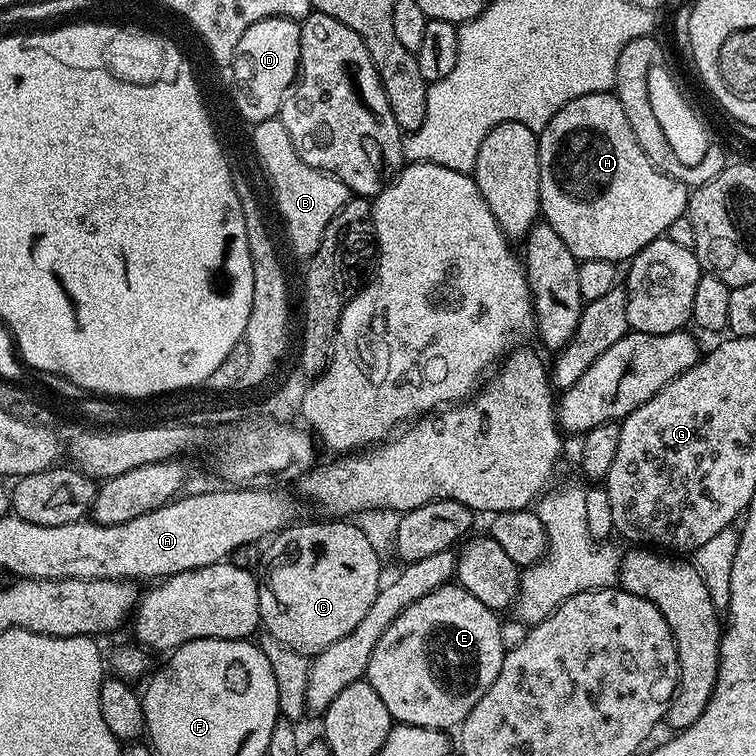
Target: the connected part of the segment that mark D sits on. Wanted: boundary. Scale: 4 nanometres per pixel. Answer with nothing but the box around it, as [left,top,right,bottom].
[232,16,300,125]

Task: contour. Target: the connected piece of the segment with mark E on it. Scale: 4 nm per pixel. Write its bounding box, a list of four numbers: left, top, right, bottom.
[366,582,506,730]

